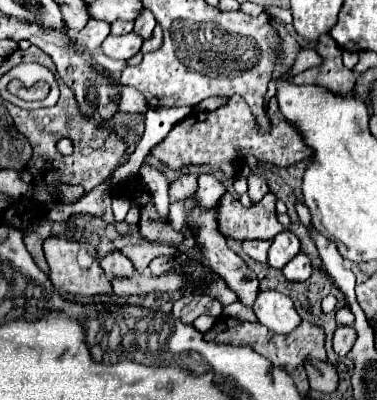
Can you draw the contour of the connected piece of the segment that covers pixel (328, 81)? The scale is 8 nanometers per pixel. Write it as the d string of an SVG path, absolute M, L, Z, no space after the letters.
M324 34L318 40L316 50L324 58L324 64L297 74L291 79L292 82L296 84L313 82L313 84L322 86L338 96L346 96L348 92L352 92L356 78L354 78L354 72L342 64L342 48L328 34Z

